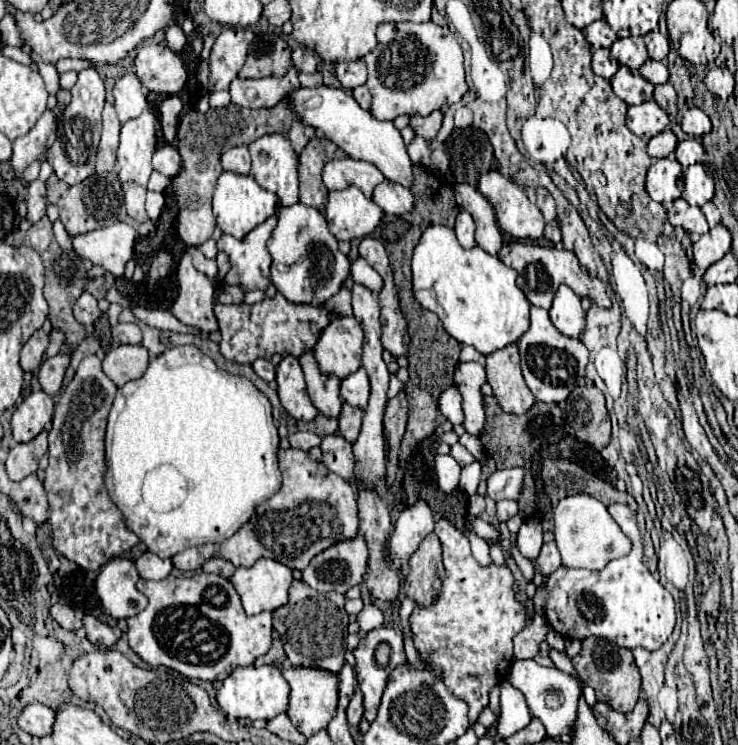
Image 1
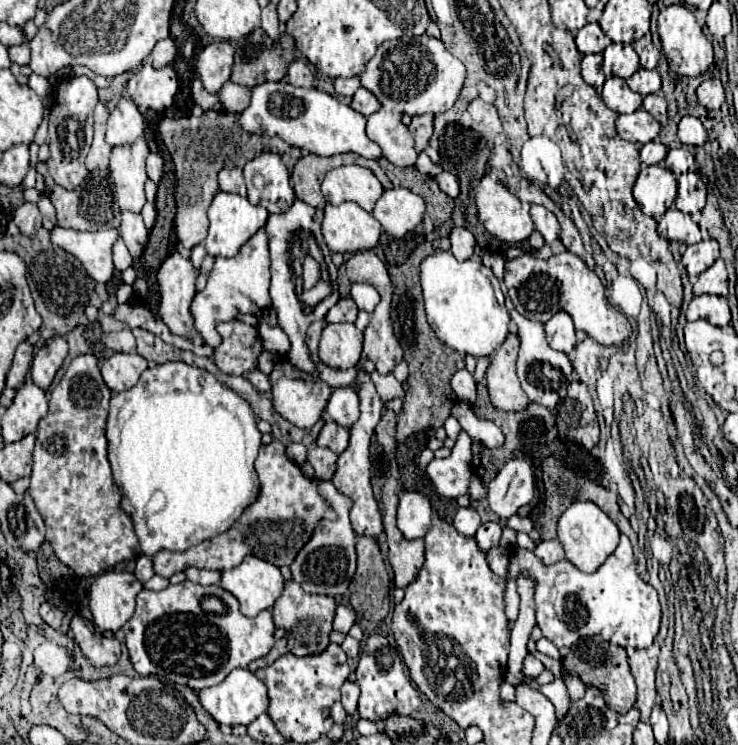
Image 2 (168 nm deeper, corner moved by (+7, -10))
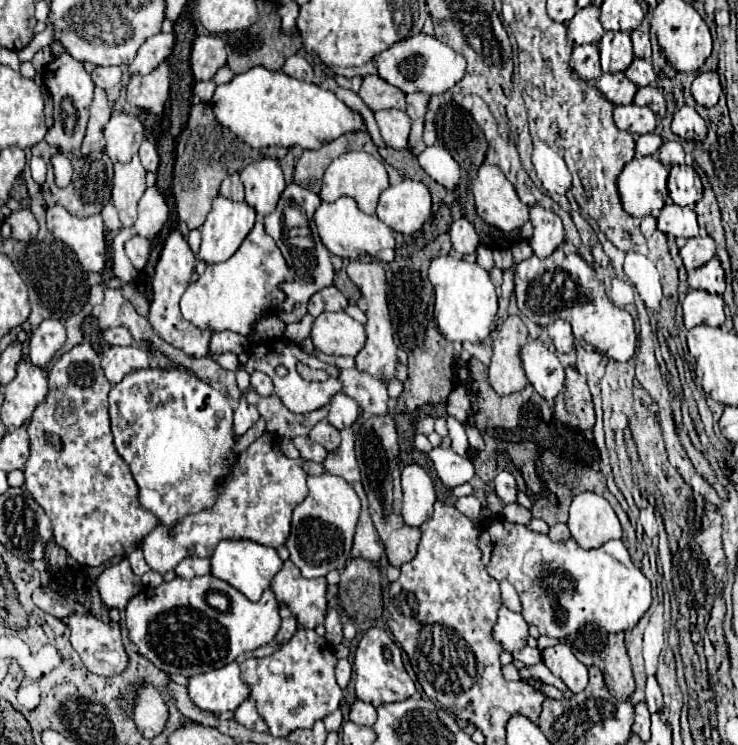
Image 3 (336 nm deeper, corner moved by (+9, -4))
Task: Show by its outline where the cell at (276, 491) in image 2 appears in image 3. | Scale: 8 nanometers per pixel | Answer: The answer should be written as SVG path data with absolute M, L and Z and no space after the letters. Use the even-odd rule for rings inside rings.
M262 434L240 456L228 484L220 490L214 508L190 514L176 528L156 526L144 540L142 552L148 566L160 574L174 570L184 558L210 558L220 540L256 540L270 548L282 548L288 540L292 508L308 496L302 458L292 460L282 454L272 434Z

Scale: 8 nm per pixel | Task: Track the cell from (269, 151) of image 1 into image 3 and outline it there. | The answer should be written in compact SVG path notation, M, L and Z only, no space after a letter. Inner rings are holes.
M254 160L240 172L240 178L246 188L246 202L258 212L260 218L276 210L276 204L286 188L278 160Z

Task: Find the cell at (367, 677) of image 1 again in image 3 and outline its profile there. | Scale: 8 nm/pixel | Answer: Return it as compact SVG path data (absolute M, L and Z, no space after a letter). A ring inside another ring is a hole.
M370 628L368 632L364 632L364 636L356 648L354 668L356 668L356 696L358 696L358 700L372 704L374 708L378 708L380 704L402 702L402 700L414 696L414 692L416 692L412 678L404 670L400 648L390 640L386 630L382 630L382 628Z

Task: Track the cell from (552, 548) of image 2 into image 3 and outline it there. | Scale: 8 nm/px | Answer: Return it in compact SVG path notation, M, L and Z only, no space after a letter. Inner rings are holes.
M556 524L556 526L552 526L550 532L548 532L548 538L550 538L552 542L566 542L566 540L570 538L568 526L566 526L566 524Z

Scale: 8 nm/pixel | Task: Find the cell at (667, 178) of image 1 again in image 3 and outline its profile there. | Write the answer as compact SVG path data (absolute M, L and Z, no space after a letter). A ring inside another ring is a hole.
M634 156L618 176L624 210L634 216L658 216L668 200L668 168L656 156Z

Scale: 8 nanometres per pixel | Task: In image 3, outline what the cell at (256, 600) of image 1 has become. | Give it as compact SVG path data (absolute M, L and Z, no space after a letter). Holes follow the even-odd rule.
M222 540L216 546L216 550L210 558L210 564L212 564L212 576L228 582L230 586L240 590L252 602L260 600L262 592L266 588L270 588L272 578L282 568L282 560L278 558L274 548L268 548L268 546L250 542L250 540L236 540L236 542L234 540Z

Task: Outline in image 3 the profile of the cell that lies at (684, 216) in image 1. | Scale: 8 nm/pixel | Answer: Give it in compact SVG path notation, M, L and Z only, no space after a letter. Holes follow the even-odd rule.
M672 202L666 203L657 218L657 228L674 237L689 239L699 235L699 225L694 210L680 207Z

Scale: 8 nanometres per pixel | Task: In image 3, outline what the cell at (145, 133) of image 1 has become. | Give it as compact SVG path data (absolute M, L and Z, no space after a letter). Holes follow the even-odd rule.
M132 156L130 162L114 164L114 188L112 204L116 206L124 228L130 228L136 222L136 206L146 190L146 170L140 164L138 156Z

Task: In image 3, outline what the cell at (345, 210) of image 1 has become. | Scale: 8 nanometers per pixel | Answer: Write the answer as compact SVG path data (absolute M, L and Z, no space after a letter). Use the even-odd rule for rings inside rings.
M340 196L336 202L322 202L320 208L316 210L314 214L314 222L318 226L318 234L324 242L324 246L330 250L330 254L336 254L340 258L350 258L350 260L356 260L356 258L372 258L380 252L390 252L394 250L394 234L392 230L380 222L376 216L370 216L370 214L364 214L356 200L348 198L348 196Z

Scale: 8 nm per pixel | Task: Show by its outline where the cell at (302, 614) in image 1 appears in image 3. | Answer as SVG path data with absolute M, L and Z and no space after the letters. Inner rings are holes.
M286 560L282 570L272 580L272 592L274 592L278 604L286 604L290 608L290 612L298 620L300 628L314 630L318 624L324 624L324 616L326 616L326 610L328 610L326 578L312 578L312 580L308 580L308 578L304 578L300 574L300 570L290 560Z

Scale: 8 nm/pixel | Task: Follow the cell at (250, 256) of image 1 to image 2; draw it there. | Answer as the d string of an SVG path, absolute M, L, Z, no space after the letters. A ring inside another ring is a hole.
M260 228L234 258L216 258L212 272L208 274L208 284L202 292L196 292L190 312L194 318L194 328L200 332L208 346L218 346L222 342L220 334L216 334L216 326L220 322L232 322L238 314L254 314L262 312L272 304L270 294L270 254L268 254L268 236L264 228Z

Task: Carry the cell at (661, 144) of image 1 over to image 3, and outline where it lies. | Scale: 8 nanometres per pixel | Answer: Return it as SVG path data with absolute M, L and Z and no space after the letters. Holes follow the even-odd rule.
M644 134L636 138L636 152L642 156L652 156L658 152L658 148L662 146L662 138L658 134Z

